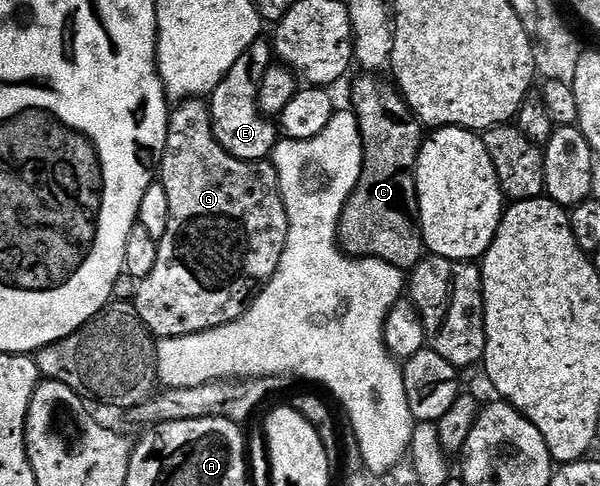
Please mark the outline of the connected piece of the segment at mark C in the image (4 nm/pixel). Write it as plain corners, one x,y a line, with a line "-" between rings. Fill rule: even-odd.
364,76
353,81
351,109
356,112
360,135
364,145
364,167
354,192
348,197
344,211
340,213
338,241
345,254
354,258
377,258
405,272
411,271
426,256
424,237
420,231
420,220
416,208
416,161
426,137
425,127
413,114
404,95
391,81
383,82
380,76

